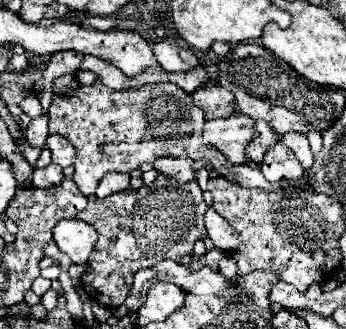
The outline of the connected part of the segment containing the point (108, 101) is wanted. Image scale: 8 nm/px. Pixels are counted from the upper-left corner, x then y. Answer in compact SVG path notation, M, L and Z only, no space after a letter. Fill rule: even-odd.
M97 78L91 86L79 84L73 94L55 94L49 116L49 134L65 136L77 150L73 180L85 196L95 194L103 174L113 170L131 172L139 164L153 162L159 156L205 160L207 166L215 166L213 170L219 176L243 188L259 188L267 192L279 188L309 188L309 172L303 172L301 180L267 182L259 168L253 170L247 164L231 166L225 156L221 156L221 152L205 148L201 138L205 122L203 110L193 104L191 94L169 82L145 84L137 90L111 90Z

